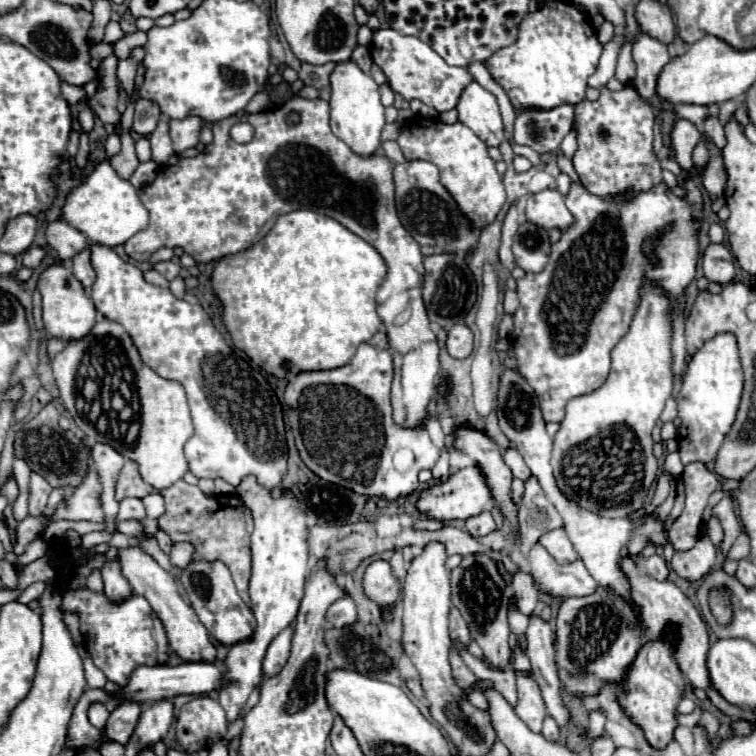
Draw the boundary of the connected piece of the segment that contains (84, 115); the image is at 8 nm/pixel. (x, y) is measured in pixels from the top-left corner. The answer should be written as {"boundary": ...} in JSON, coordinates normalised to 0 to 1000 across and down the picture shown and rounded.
{"boundary":[[[112,143],[107,151],[104,151],[104,164],[107,164],[107,175],[120,175],[123,172],[123,161],[126,161],[126,153],[120,148],[120,143]]]}

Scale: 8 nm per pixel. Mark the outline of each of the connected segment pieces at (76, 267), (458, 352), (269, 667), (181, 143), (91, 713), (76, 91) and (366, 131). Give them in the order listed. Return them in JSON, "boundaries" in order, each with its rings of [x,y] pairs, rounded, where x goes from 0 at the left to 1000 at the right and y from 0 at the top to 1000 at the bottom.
{"boundaries":[[[[110,331],[104,333],[99,341],[97,341],[97,362],[99,368],[110,376],[110,381],[118,381],[123,373],[126,373],[126,360],[120,354],[120,347],[118,347],[118,331]]],[[[602,429],[591,439],[591,463],[599,474],[618,474],[626,466],[626,439],[615,429]]],[[[380,828],[369,841],[364,841],[353,857],[353,865],[348,870],[348,892],[351,897],[358,897],[372,889],[377,881],[382,865],[385,865],[385,847],[388,847],[388,828]]],[[[247,153],[242,159],[224,159],[224,177],[229,185],[231,201],[258,196],[263,190],[266,169],[269,169],[269,159],[263,159],[263,153]]],[[[123,929],[123,931],[118,934],[118,939],[115,939],[115,947],[118,947],[118,955],[120,955],[126,963],[136,966],[136,963],[139,963],[139,955],[142,955],[142,950],[144,950],[144,942],[142,942],[142,937],[139,937],[136,931]]],[[[81,108],[81,122],[83,122],[83,130],[86,130],[91,138],[99,138],[99,135],[104,135],[107,130],[112,130],[110,116],[94,114],[94,111],[89,111],[89,108]]],[[[467,79],[448,82],[438,95],[438,172],[451,183],[467,201],[491,206],[504,193],[504,172],[509,167],[507,138],[501,132],[501,114],[483,98]]]]}

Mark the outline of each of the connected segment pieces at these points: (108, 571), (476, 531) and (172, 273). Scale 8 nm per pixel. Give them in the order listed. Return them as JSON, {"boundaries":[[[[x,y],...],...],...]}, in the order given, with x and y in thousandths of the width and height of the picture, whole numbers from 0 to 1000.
{"boundaries":[[[[144,725],[142,728],[142,743],[134,751],[134,762],[136,762],[136,772],[139,772],[139,788],[144,794],[168,794],[168,788],[176,786],[171,770],[163,765],[160,751],[155,746],[155,725]]],[[[644,675],[639,680],[634,680],[634,683],[620,685],[615,693],[618,693],[618,704],[623,709],[644,709],[644,706],[649,706],[657,698],[649,677],[644,677]]],[[[210,347],[210,349],[205,349],[202,354],[205,354],[208,360],[213,360],[221,370],[234,368],[234,365],[237,365],[237,357],[239,357],[239,352],[231,349],[231,347]]]]}

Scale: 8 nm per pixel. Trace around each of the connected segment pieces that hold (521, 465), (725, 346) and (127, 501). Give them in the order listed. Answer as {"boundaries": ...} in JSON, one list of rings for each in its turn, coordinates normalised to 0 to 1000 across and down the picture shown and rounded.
{"boundaries":[[[[673,590],[671,595],[665,595],[665,606],[668,606],[668,614],[676,619],[676,624],[679,624],[681,632],[689,632],[694,638],[702,630],[702,624],[700,624],[692,603],[684,598],[684,593]]],[[[956,439],[935,450],[914,474],[909,495],[903,500],[896,532],[896,545],[901,553],[898,566],[898,601],[903,614],[930,611],[940,614],[956,587],[956,579],[972,558],[983,519],[983,487],[978,479],[975,450],[970,442]]],[[[165,659],[159,665],[159,675],[153,683],[153,689],[164,689],[169,687],[189,688],[193,683],[190,668],[185,660]]]]}

